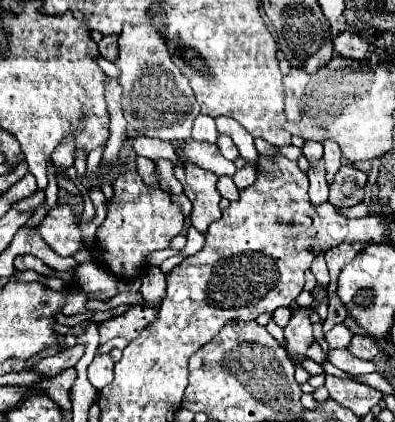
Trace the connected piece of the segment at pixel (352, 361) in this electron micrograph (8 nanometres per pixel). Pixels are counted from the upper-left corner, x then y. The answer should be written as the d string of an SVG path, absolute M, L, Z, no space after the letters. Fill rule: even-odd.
M330 349L328 351L328 361L332 365L336 365L338 369L350 373L350 375L366 375L366 373L376 371L376 367L374 367L372 361L358 359L348 349Z

